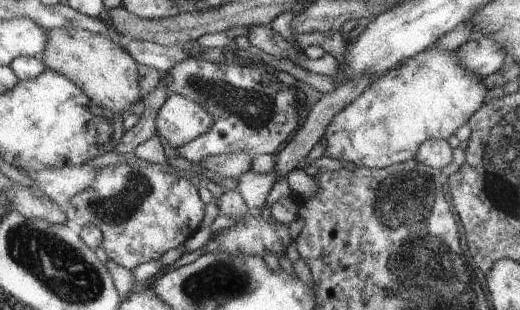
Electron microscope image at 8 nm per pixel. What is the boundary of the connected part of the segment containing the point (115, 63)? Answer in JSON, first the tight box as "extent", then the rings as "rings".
{"extent":[40,28,140,116],"rings":[[[50,28],[45,29],[48,39],[40,59],[47,69],[54,70],[69,78],[95,104],[105,110],[118,112],[121,116],[129,113],[131,104],[140,98],[138,65],[126,50],[113,43],[106,34],[85,29]]]}

